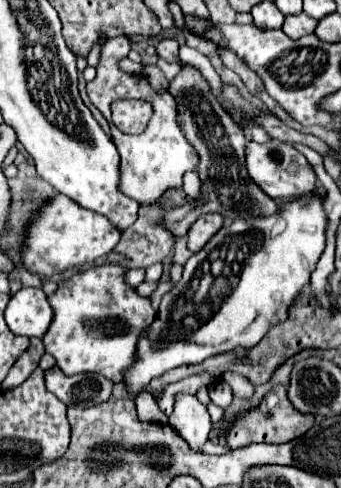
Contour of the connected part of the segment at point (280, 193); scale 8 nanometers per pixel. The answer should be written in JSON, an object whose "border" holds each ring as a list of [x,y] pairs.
{"border":[[[248,141],[246,143],[246,169],[250,179],[272,199],[284,201],[296,195],[310,193],[316,185],[316,175],[306,161],[306,157],[290,143],[282,141],[268,141],[268,143],[256,143]]]}

